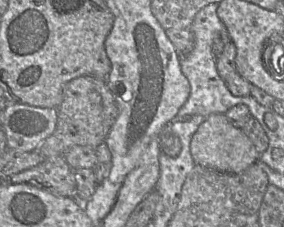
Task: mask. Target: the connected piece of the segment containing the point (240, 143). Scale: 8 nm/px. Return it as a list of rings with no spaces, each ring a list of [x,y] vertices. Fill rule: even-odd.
[[[211,114],[199,125],[190,143],[196,165],[221,173],[239,174],[259,160],[259,154],[248,136],[234,127],[225,114]]]

